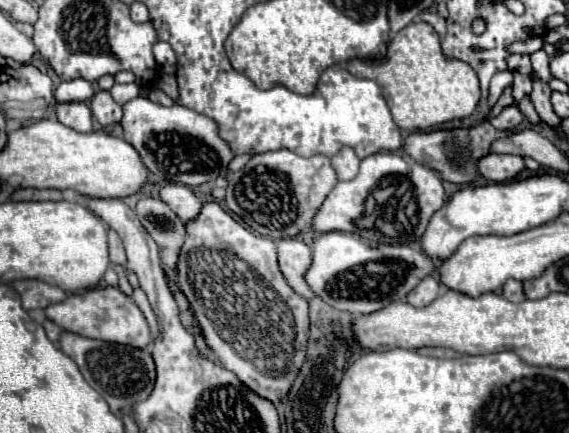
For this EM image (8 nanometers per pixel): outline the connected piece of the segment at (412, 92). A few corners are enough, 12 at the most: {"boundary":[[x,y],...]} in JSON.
{"boundary":[[410,23],[384,65],[348,71],[380,85],[408,133],[468,117],[476,71],[442,57],[438,33]]}

